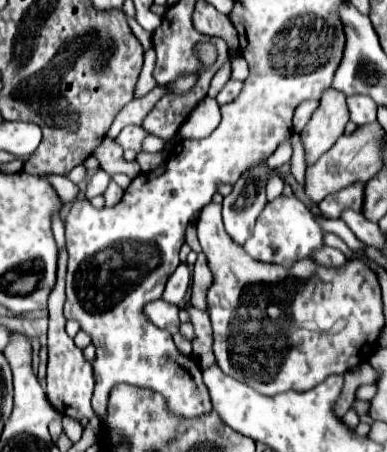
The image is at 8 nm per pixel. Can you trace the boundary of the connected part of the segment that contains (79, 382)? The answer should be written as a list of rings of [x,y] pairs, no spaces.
[[[67,250],[59,252],[57,262],[57,286],[53,288],[49,296],[49,362],[46,369],[46,395],[53,408],[61,412],[63,416],[71,416],[75,420],[91,420],[93,408],[91,408],[91,394],[93,394],[93,360],[87,360],[83,350],[75,346],[75,342],[65,332],[65,272],[67,272]]]

